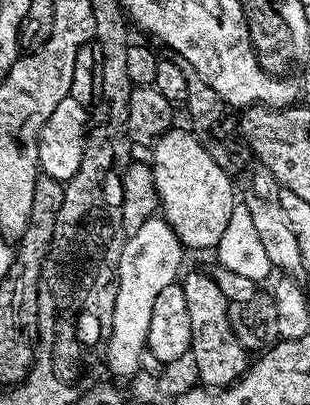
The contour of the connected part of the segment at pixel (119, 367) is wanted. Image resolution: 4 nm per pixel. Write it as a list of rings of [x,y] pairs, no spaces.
[[[153,216],[135,235],[127,237],[120,252],[116,308],[112,312],[110,336],[104,343],[106,366],[118,378],[130,380],[143,369],[142,354],[147,353],[148,324],[152,324],[152,304],[164,288],[179,281],[178,269],[182,266],[184,247],[176,232],[162,216]]]

